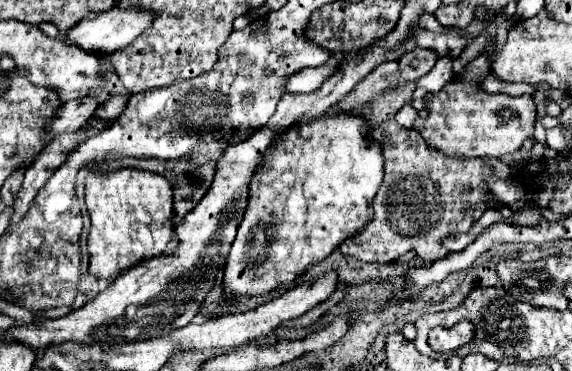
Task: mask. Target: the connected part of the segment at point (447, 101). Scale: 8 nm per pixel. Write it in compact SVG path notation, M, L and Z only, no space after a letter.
M458 74L444 84L440 92L428 92L424 96L426 108L430 108L430 116L426 120L416 120L414 130L438 148L448 158L478 158L478 156L494 156L500 158L518 150L528 138L534 136L536 122L536 104L534 98L524 96L506 96L506 94L490 94L478 82L468 82Z

